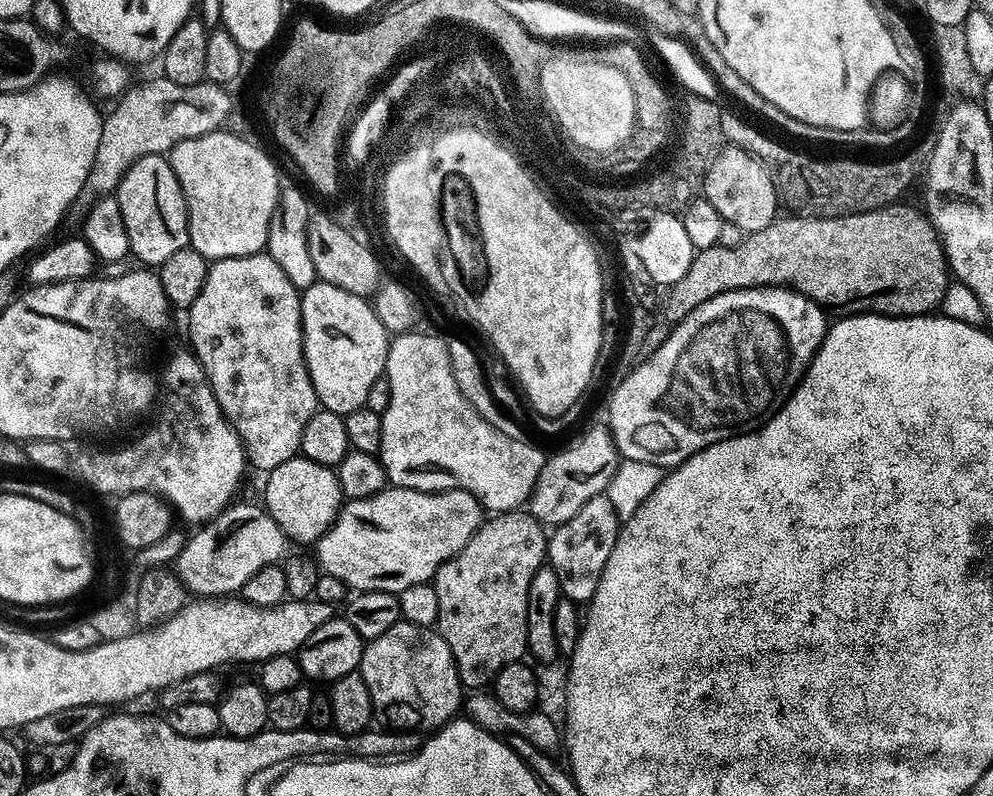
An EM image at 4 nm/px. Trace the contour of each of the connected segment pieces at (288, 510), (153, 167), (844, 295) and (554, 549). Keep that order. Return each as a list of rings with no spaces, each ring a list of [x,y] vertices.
[[[297,458],[278,466],[278,470],[270,473],[267,480],[268,489],[264,492],[264,500],[268,503],[267,515],[278,522],[293,545],[319,544],[322,537],[336,525],[340,510],[346,503],[340,489],[339,475],[318,462]]]
[[[151,156],[137,162],[120,183],[118,199],[126,222],[126,234],[130,234],[132,256],[149,264],[152,270],[159,269],[169,258],[174,258],[178,250],[191,245],[188,203],[171,163],[165,157]]]
[[[897,202],[886,208],[877,208],[874,212],[861,212],[859,216],[839,216],[829,220],[815,220],[814,218],[778,218],[778,240],[768,246],[766,254],[758,254],[758,288],[786,288],[793,292],[801,292],[816,304],[825,309],[849,308],[852,314],[871,314],[874,316],[931,316],[943,305],[950,283],[950,269],[948,259],[944,253],[944,243],[936,233],[931,220],[919,207],[907,208],[907,203]]]
[[[603,494],[598,498],[590,498],[590,502],[586,502],[586,506],[582,506],[574,518],[570,518],[570,522],[559,525],[551,533],[547,563],[558,574],[563,599],[571,600],[577,606],[591,604],[606,570],[606,562],[610,562],[610,554],[614,554],[621,527],[622,521],[614,510],[614,502],[610,502],[608,495]]]

